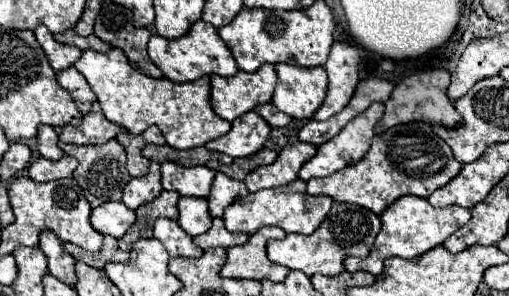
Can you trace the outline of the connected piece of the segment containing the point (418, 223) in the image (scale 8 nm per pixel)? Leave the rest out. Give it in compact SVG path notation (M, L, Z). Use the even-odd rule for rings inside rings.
M408 195L408 197L396 199L380 215L380 219L382 219L382 229L380 229L380 233L374 241L374 247L372 247L370 255L366 259L346 257L344 259L346 271L350 271L350 273L368 271L372 275L380 275L384 259L388 259L392 255L398 255L402 259L416 259L416 257L424 255L426 251L442 245L456 229L466 225L470 221L470 209L462 209L458 205L450 205L446 209L434 209L426 199L416 197L416 195Z

